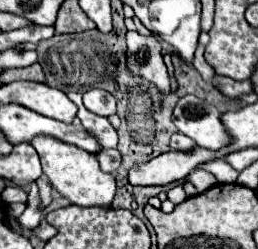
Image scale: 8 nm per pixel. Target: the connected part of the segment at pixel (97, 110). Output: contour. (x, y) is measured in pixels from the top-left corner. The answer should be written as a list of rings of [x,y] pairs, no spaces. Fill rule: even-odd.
[[[89,89],[83,95],[83,103],[91,113],[101,117],[109,117],[115,113],[115,97],[103,89]]]

